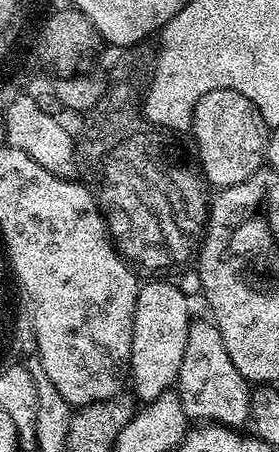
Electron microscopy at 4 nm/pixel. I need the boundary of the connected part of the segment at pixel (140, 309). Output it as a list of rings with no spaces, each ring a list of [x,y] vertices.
[[[151,280],[140,283],[137,294],[137,306],[133,314],[133,346],[131,347],[130,383],[135,383],[135,392],[140,401],[156,400],[161,394],[172,391],[176,387],[181,362],[185,358],[185,346],[189,342],[189,326],[193,319],[191,308],[187,305],[187,296],[175,284],[167,280]]]

